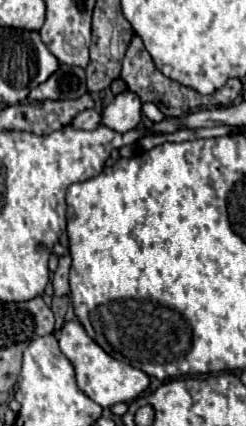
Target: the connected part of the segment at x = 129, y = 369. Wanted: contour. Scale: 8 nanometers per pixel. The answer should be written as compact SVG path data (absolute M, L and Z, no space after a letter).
M69 320L63 324L59 332L59 348L75 368L79 390L103 408L109 408L117 402L131 402L149 386L149 376L145 372L111 358L93 338L87 336L85 328L77 320Z

